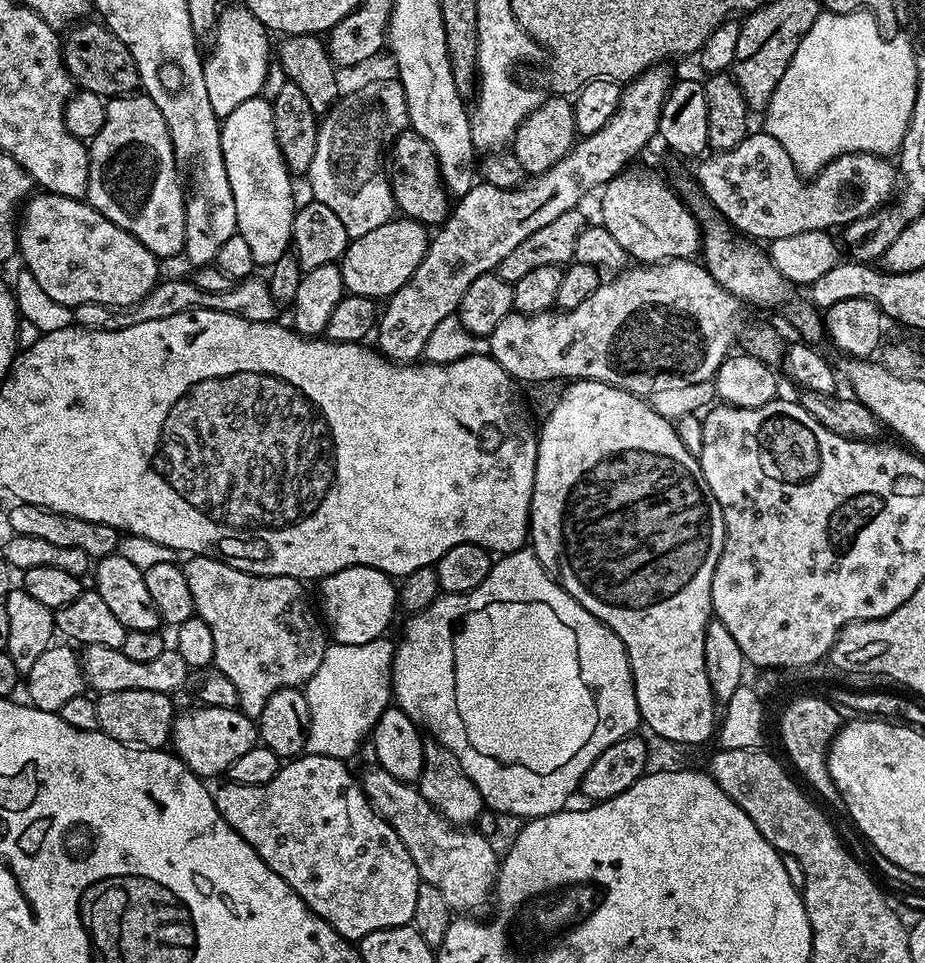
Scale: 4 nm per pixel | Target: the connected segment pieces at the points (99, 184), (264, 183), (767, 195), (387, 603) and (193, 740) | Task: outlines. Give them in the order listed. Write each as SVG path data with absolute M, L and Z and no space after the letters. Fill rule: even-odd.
M145 94L118 96L106 103L106 122L102 130L90 142L88 148L87 203L98 214L110 218L114 226L122 226L126 234L138 238L146 250L158 258L180 256L184 250L184 204L179 174L175 168L175 156L166 120L158 107Z
M257 96L242 102L236 110L233 110L221 121L220 127L223 160L236 205L237 235L240 235L249 244L256 264L261 267L265 266L265 268L269 267L276 263L280 256L286 254L291 247L293 218L296 209L292 175L285 165L281 151L278 150L274 134L271 101Z
M763 130L753 131L730 150L705 155L699 164L694 176L704 197L741 237L756 242L790 238L790 234L806 230L843 229L845 224L871 216L884 207L898 188L897 165L869 152L848 152L834 158L807 180L794 166L790 154Z
M350 566L346 570L338 570L319 581L318 588L320 588L320 604L318 602L318 608L322 613L323 623L326 625L331 639L336 642L379 641L381 639L380 635L391 626L392 615L398 612L397 581L377 568Z
M196 706L193 712L184 712L172 721L170 748L180 761L198 778L221 776L246 750L257 747L258 724L253 717L235 708Z

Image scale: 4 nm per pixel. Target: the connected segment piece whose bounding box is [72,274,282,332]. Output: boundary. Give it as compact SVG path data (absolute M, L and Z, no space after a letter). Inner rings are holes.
M253 274L244 280L237 280L231 288L221 292L202 290L188 278L184 278L184 280L167 280L167 278L164 278L152 287L150 294L146 294L146 298L142 298L131 308L110 308L107 304L86 302L72 309L72 319L81 328L113 332L114 330L126 330L126 326L134 326L138 322L170 318L173 314L182 314L195 308L205 308L206 310L218 310L226 314L234 314L238 318L246 318L250 322L271 324L279 317L276 315L282 311L282 308L271 293L269 281L264 278L259 280L258 277L259 275Z

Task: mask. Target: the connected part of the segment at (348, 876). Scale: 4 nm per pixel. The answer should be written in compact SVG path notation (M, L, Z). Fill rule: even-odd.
M301 754L289 759L281 767L280 773L274 778L270 778L270 782L265 784L224 782L220 789L215 789L214 806L220 812L221 821L227 824L229 829L235 832L237 837L243 840L255 855L260 856L262 862L266 862L266 866L270 866L270 870L274 870L274 874L281 876L302 897L306 906L310 906L310 910L314 910L314 914L318 914L330 926L334 926L334 930L338 930L338 934L342 934L347 940L358 942L363 936L374 930L397 928L403 924L411 924L414 918L414 905L418 899L418 886L422 881L418 874L418 866L414 866L414 858L410 858L410 853L403 845L402 839L398 838L398 834L388 825L387 820L373 808L364 792L361 781L347 768L348 766L345 761L335 760L329 756Z

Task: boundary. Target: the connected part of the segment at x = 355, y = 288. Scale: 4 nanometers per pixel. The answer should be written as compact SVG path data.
M407 218L387 220L382 226L370 230L370 234L349 239L348 249L338 261L345 293L373 298L389 298L394 295L418 269L427 254L429 241L429 229L417 220Z

